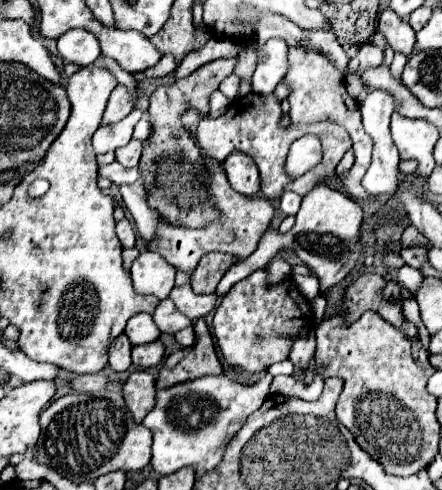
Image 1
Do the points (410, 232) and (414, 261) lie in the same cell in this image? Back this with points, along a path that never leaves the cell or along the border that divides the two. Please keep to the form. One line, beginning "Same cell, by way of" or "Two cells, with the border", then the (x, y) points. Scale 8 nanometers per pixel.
Two cells, with the border (401, 248), (408, 248), (408, 246), (417, 245), (421, 248), (425, 248), (428, 246)

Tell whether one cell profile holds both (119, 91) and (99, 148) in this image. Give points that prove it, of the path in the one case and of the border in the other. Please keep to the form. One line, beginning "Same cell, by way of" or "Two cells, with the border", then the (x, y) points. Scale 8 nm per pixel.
Two cells, with the border (100, 127), (112, 127), (120, 122), (120, 120), (126, 118), (135, 107)

